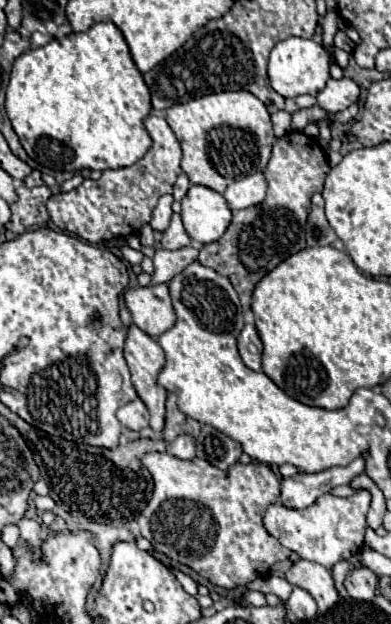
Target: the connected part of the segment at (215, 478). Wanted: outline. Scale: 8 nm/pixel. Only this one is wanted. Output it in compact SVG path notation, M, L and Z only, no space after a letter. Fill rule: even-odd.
M146 453L142 457L142 465L154 479L154 493L138 517L138 527L142 537L146 537L156 551L182 565L188 565L200 577L224 589L246 585L258 575L266 577L272 563L290 557L290 551L282 547L272 535L268 535L262 523L266 509L280 497L280 481L268 465L236 463L230 469L222 471L204 459L194 457L190 461L182 461L170 453Z

